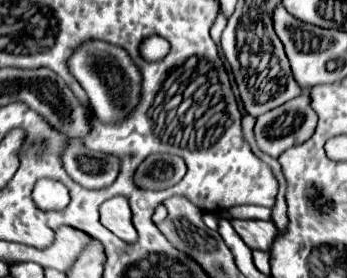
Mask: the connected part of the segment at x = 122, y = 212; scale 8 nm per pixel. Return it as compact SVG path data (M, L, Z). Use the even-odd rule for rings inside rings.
M113 197L105 201L99 209L101 213L101 223L113 231L119 239L133 243L137 239L137 231L131 223L131 209L123 197Z

